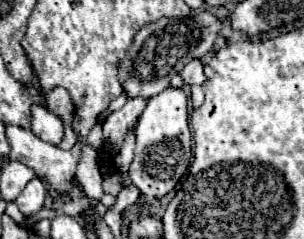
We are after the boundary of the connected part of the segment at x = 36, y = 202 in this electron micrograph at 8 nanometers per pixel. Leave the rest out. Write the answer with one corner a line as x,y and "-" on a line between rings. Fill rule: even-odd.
34,178
26,184
24,192
16,198
16,206
20,208
20,212
24,216
30,216
34,212
38,212
44,206
44,196
46,196
46,186
42,180

